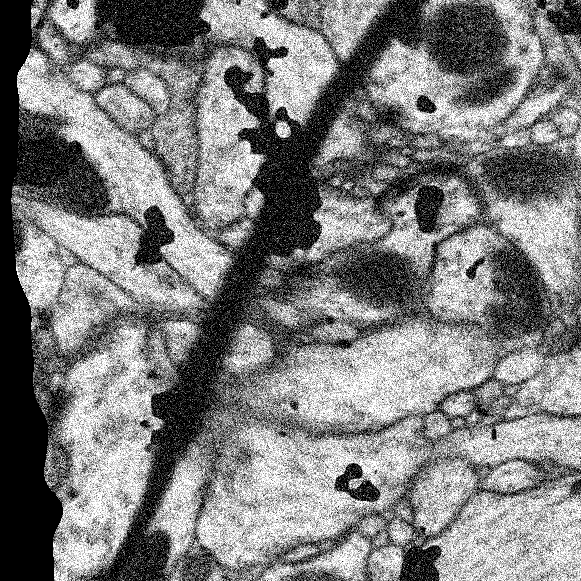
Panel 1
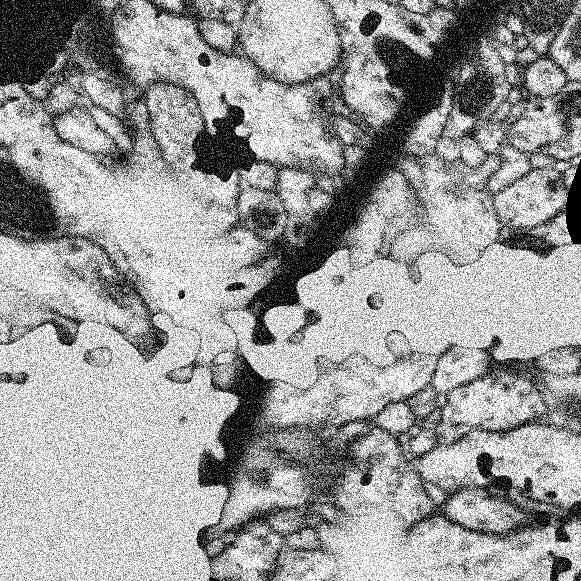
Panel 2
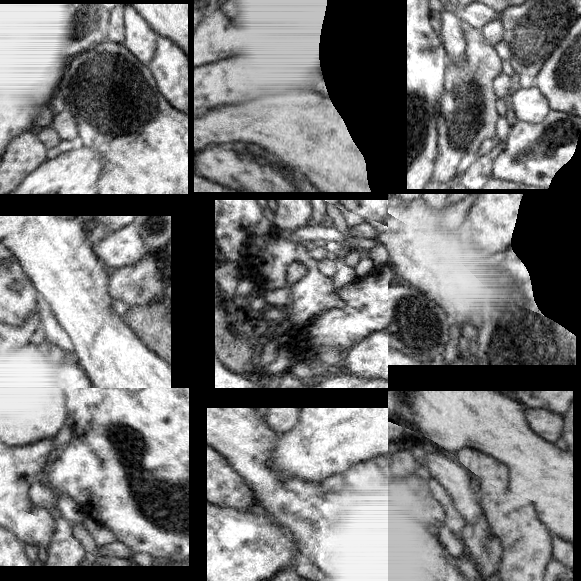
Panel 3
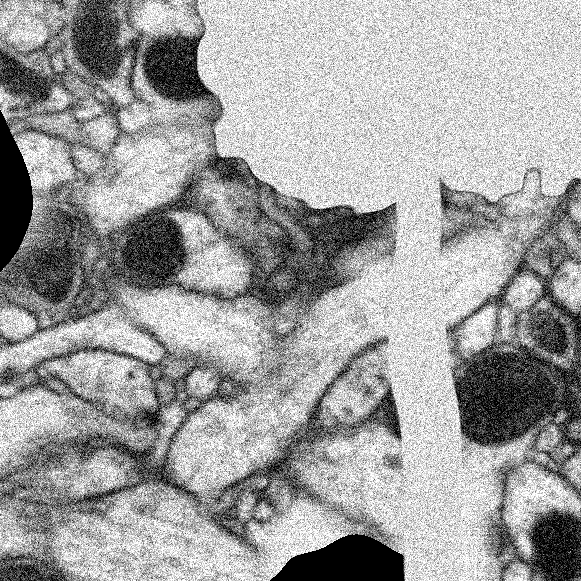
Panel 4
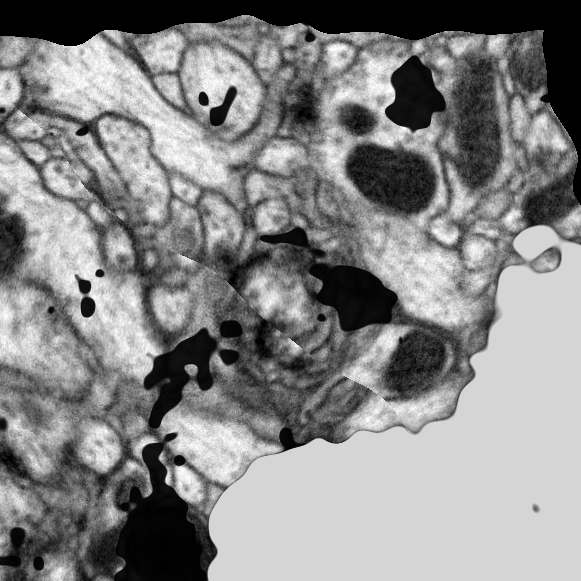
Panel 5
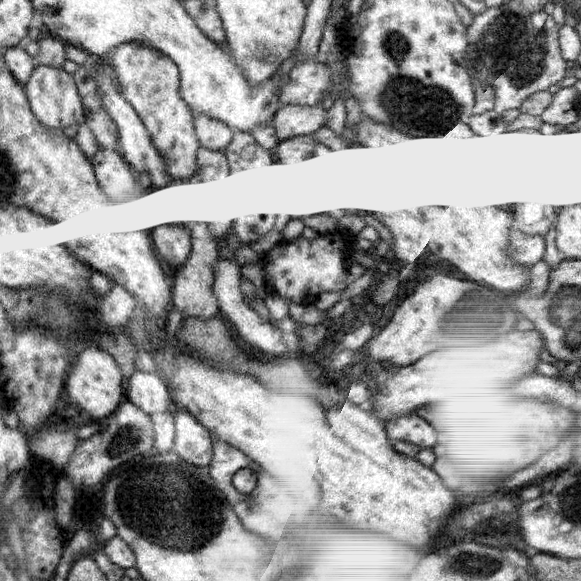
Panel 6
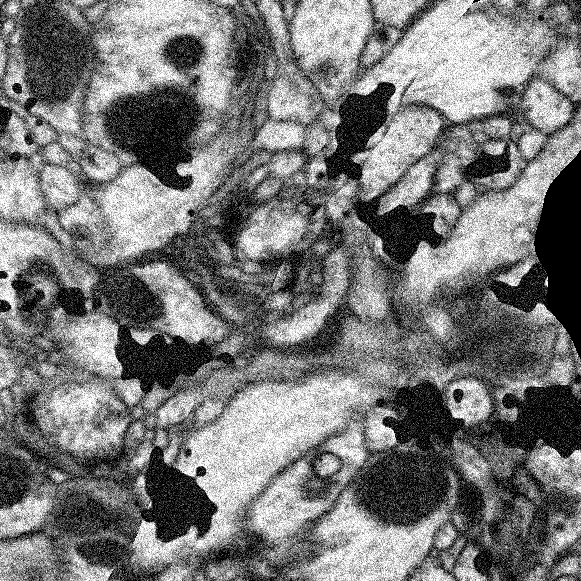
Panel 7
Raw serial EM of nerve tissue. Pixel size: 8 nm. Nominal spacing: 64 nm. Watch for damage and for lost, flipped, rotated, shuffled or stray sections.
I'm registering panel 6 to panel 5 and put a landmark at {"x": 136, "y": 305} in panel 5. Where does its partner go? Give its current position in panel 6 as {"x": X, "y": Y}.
{"x": 142, "y": 244}

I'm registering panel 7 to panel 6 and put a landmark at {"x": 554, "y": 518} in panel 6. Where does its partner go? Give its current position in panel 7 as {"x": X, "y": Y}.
{"x": 29, "y": 500}

